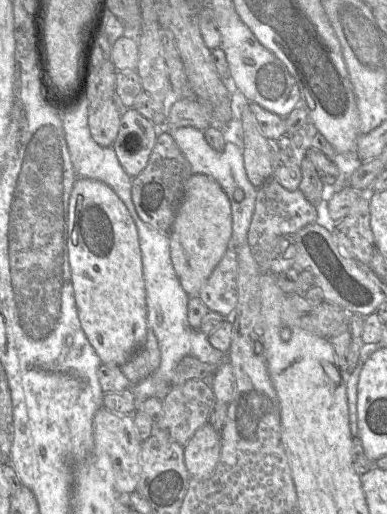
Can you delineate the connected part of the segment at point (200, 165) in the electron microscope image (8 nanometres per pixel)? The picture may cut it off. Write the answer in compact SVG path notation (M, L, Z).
M194 127L171 128L169 133L189 161L193 174L202 173L212 177L220 184L228 196L232 213L232 236L229 241L229 248L236 249L246 243L258 188L248 179L244 167L242 149L234 143L227 142L222 151L216 151L207 143L203 132Z

